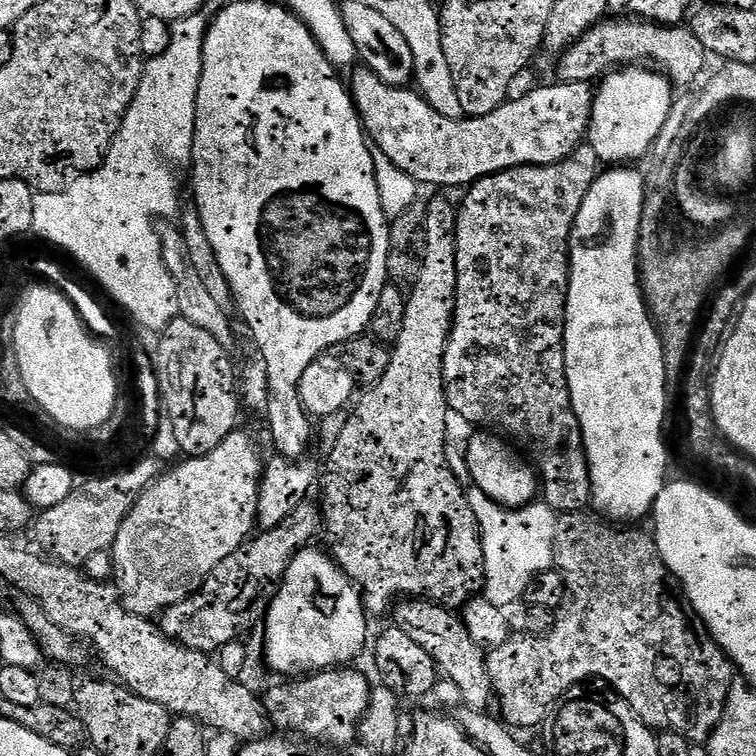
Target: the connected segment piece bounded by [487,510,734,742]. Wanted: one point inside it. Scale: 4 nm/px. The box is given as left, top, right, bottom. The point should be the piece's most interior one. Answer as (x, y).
(627, 621)

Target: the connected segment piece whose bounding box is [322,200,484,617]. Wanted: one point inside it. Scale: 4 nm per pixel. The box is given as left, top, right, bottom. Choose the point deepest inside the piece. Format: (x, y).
(400, 524)

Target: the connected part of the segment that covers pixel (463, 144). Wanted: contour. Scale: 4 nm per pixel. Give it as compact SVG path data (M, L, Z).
M363 66L357 67L356 70L352 76L352 84L350 80L350 91L369 141L375 148L382 150L382 154L386 154L386 158L390 158L390 162L394 162L398 170L410 174L410 178L414 178L420 186L433 184L436 188L463 189L465 186L475 184L484 176L520 168L523 164L556 164L579 149L587 137L588 126L592 120L595 91L586 83L555 82L556 84L546 88L536 88L533 92L526 93L521 100L509 98L502 106L498 106L498 110L485 116L451 120L442 118L442 114L438 114L434 106L424 101L419 91L411 87L390 86L382 82L378 74Z

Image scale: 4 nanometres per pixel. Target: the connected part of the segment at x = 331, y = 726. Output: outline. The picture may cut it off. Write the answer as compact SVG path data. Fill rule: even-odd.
M337 666L326 668L323 672L314 672L291 682L280 682L268 693L263 693L264 709L280 728L293 732L296 736L305 736L308 740L317 740L320 744L357 743L360 723L364 720L364 711L372 697L373 685L356 669L356 666Z

